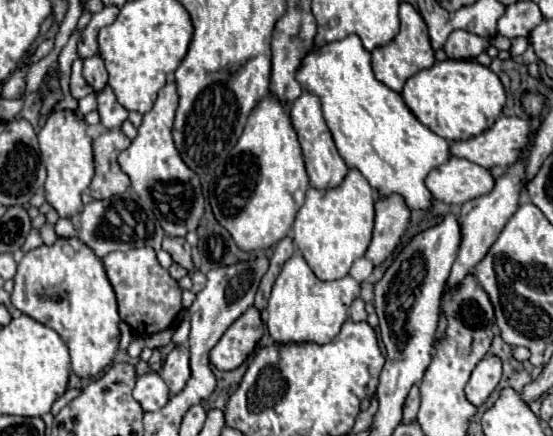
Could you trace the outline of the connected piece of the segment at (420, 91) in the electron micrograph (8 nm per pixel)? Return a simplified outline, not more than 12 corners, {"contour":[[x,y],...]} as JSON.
{"contour":[[476,60],[410,76],[408,110],[452,142],[492,126],[506,102]]}

